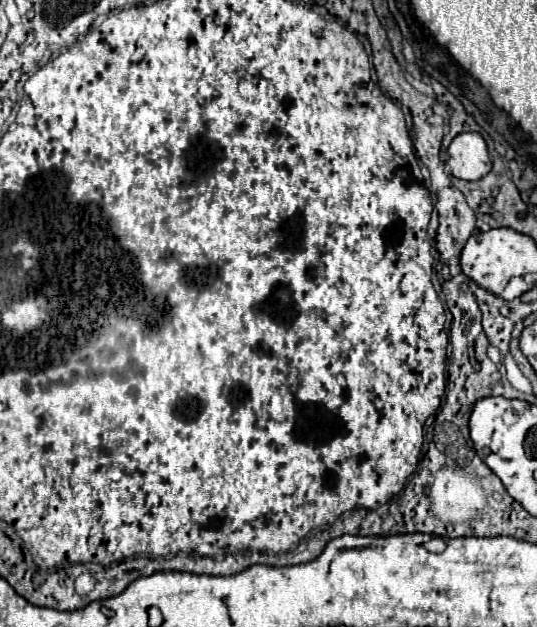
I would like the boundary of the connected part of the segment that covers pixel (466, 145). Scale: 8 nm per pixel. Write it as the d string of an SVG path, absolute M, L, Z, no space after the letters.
M471 131L459 133L451 141L447 155L449 155L451 175L459 179L477 181L491 171L487 143L479 133L471 133Z

